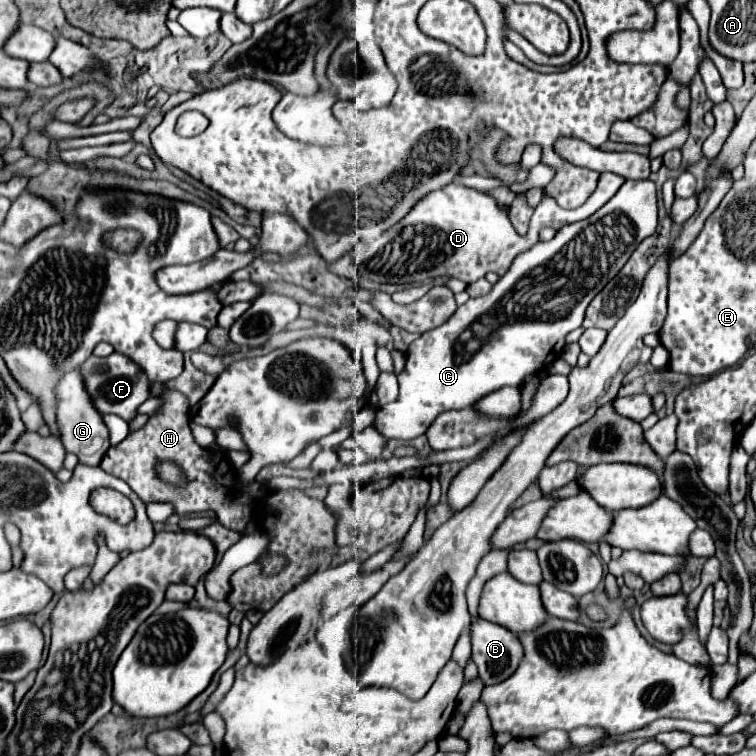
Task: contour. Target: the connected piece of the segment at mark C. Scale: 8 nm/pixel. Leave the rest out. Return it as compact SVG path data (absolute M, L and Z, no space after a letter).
M626 180L618 194L610 198L594 218L586 222L574 222L562 226L548 242L538 242L530 250L522 252L510 266L510 270L492 286L486 296L470 298L466 304L446 320L442 326L424 332L416 338L406 352L406 368L398 376L400 394L396 402L390 402L376 412L374 426L386 438L412 440L430 428L434 418L446 410L462 410L476 406L486 394L504 386L522 386L524 378L540 372L548 358L562 354L568 332L580 328L586 306L592 298L612 280L636 250L636 246L654 234L658 222L656 214L656 186L652 180Z

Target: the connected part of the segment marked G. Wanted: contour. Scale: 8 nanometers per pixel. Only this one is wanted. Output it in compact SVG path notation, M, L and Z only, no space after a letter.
M80 366L70 370L70 372L66 372L58 380L54 396L56 396L56 424L60 428L60 440L62 440L64 448L68 452L78 454L82 464L98 466L102 456L104 456L104 452L110 448L108 428L106 428L104 420L102 420L102 414L96 410L96 406L92 406L90 394L86 394Z

